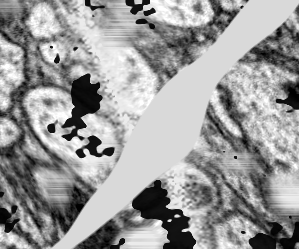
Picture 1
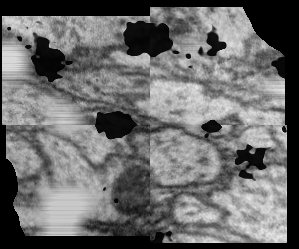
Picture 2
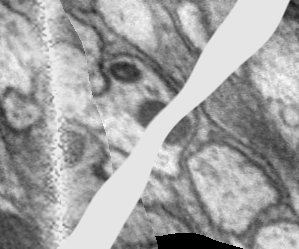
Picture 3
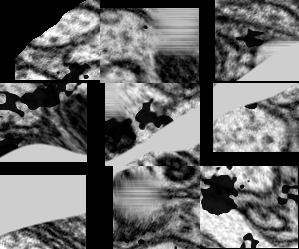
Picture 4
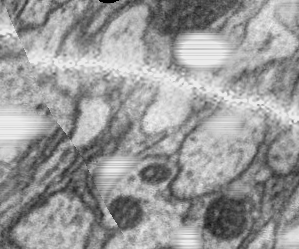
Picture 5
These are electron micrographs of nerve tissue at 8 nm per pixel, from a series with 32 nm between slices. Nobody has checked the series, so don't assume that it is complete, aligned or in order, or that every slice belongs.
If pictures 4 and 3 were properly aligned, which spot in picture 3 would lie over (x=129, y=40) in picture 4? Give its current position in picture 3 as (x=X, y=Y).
(x=87, y=193)

